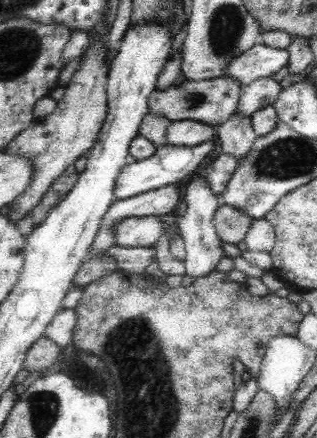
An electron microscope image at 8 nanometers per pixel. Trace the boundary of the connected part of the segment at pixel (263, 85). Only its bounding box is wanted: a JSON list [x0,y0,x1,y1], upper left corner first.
[238,75,284,116]

